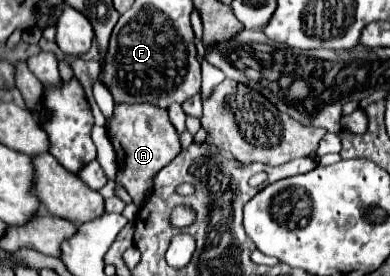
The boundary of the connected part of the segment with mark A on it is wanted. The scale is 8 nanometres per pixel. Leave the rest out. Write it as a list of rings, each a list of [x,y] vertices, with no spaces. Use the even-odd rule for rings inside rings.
[[[115,106],[115,114],[107,124],[107,136],[117,152],[119,170],[115,182],[131,194],[137,208],[145,206],[153,190],[153,178],[181,152],[179,136],[167,118],[167,112],[157,110],[155,106]]]

